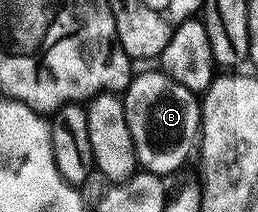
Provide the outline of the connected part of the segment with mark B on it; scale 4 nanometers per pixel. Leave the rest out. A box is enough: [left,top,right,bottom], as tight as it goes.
[122,70,202,178]

